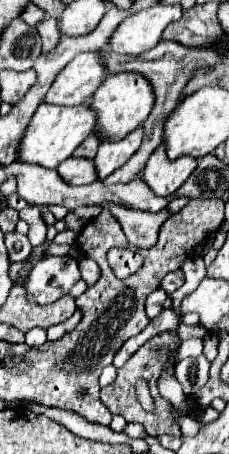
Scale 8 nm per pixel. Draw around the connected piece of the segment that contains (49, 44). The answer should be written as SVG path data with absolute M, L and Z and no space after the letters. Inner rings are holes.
M44 18L38 24L38 32L42 36L42 54L50 54L56 48L56 42L60 40L60 30L56 26L56 18Z

